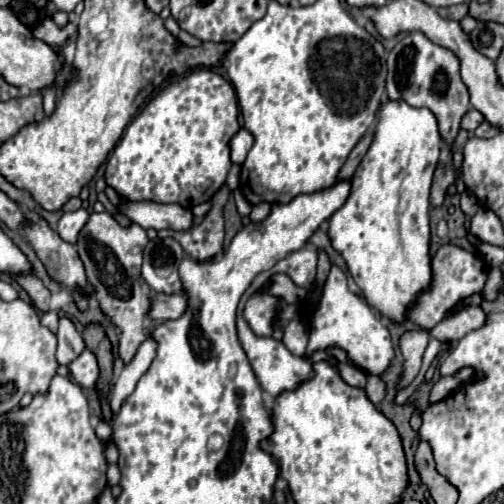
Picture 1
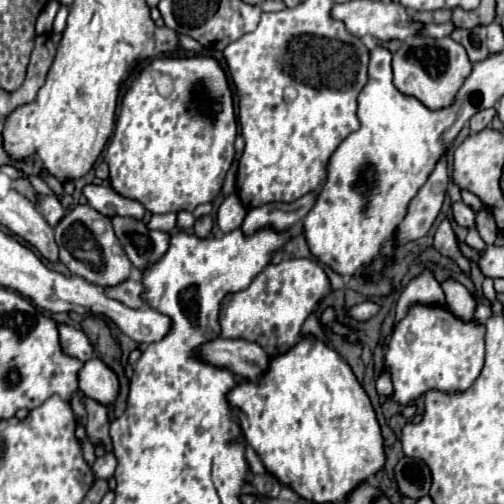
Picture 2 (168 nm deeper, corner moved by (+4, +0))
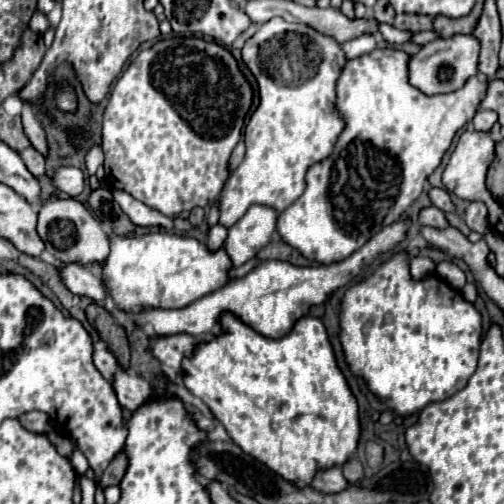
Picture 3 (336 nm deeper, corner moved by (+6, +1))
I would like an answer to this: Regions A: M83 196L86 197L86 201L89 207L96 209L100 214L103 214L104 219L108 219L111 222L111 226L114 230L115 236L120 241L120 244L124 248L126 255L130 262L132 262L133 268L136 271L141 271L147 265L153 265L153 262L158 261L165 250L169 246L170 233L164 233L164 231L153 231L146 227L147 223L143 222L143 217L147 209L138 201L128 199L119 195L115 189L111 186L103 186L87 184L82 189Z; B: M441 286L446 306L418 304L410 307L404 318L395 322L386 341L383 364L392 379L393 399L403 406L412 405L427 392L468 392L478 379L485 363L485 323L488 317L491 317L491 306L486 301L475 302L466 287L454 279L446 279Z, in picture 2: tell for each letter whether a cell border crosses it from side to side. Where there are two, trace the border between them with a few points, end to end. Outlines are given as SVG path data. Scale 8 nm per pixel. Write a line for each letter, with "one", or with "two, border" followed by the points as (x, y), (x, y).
A: two, border (108, 219), (114, 213), (120, 213), (123, 216), (133, 216), (142, 220)
B: two, border (476, 302), (474, 310), (468, 319), (456, 315), (446, 305)

